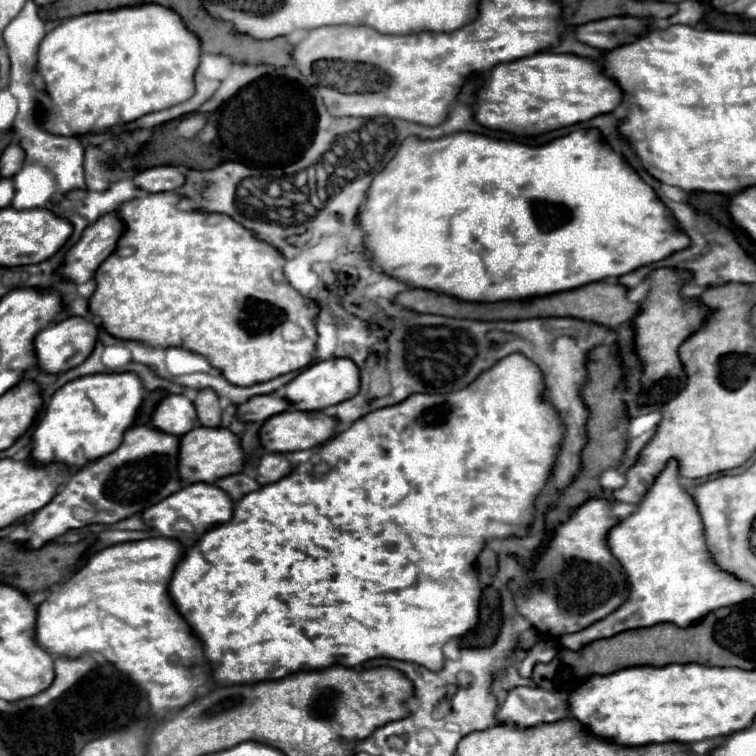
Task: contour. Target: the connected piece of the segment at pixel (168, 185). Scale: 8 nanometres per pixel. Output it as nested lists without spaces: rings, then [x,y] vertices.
[[[156,166],[140,172],[134,178],[134,184],[146,192],[170,192],[182,186],[186,176],[174,166]]]

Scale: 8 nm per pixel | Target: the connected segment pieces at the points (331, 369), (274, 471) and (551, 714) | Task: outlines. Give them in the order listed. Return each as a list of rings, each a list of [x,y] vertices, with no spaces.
[[[332,358],[326,362],[316,362],[316,364],[308,366],[306,370],[302,370],[292,382],[288,382],[280,390],[280,394],[290,404],[292,410],[316,412],[316,410],[340,404],[340,402],[356,396],[358,390],[360,390],[360,376],[358,376],[356,364],[348,358]]]
[[[264,454],[258,462],[258,474],[256,482],[258,484],[272,484],[284,478],[290,472],[290,462],[282,454]]]
[[[514,688],[496,712],[500,724],[516,724],[518,728],[534,728],[568,716],[566,700],[542,688]]]

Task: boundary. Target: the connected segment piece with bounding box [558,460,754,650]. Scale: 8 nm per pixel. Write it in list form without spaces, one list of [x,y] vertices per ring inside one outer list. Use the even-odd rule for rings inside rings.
[[[670,460],[664,466],[654,484],[636,504],[636,510],[630,516],[618,520],[610,528],[606,540],[610,544],[610,552],[616,556],[628,576],[630,596],[618,610],[614,610],[614,614],[602,618],[602,622],[594,622],[578,634],[562,634],[558,644],[568,650],[580,650],[594,640],[660,622],[686,628],[702,620],[708,612],[744,602],[754,594],[754,586],[718,570],[718,566],[710,560],[702,536],[700,514],[692,494],[686,492],[678,482],[676,460]]]

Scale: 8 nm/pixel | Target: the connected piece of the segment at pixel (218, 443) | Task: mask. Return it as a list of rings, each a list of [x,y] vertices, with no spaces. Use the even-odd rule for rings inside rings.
[[[198,426],[184,434],[180,438],[180,450],[178,450],[178,476],[184,484],[196,484],[196,482],[216,482],[218,478],[242,472],[244,466],[244,454],[240,450],[238,438],[226,430],[226,428],[204,428]]]

